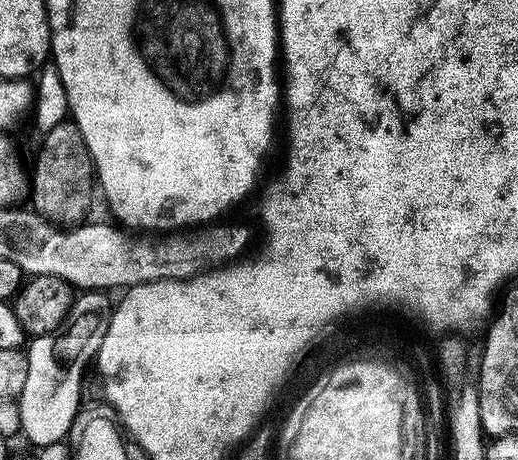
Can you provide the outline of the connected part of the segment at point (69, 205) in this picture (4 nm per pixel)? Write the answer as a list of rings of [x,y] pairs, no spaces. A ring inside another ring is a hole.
[[[72,120],[60,122],[52,132],[42,134],[42,147],[32,168],[32,201],[34,210],[47,218],[54,228],[73,228],[87,221],[86,213],[94,202],[96,173],[90,150],[86,147],[80,128]]]

